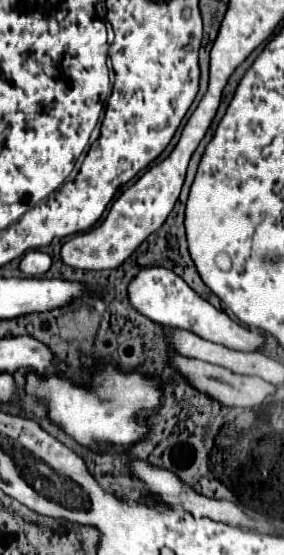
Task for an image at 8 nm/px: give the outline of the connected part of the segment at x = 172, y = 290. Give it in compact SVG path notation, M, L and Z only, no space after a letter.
M163 266L141 268L139 274L129 282L127 292L129 292L131 306L139 314L143 314L149 320L159 322L163 326L189 330L205 340L223 344L223 346L239 350L239 352L261 352L265 346L265 336L259 330L251 330L251 328L245 328L245 326L239 326L237 322L233 322L227 314L219 312L207 300L203 300L193 288L187 286L187 282L181 276L177 276L169 268L163 268Z

